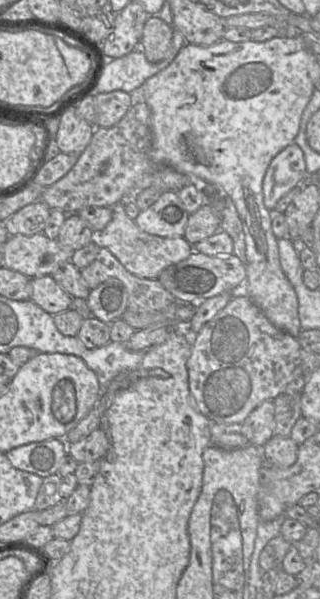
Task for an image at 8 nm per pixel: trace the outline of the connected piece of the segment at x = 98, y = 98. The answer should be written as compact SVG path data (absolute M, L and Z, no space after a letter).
M121 90L94 95L96 127L112 127L122 119L135 101L134 95Z

